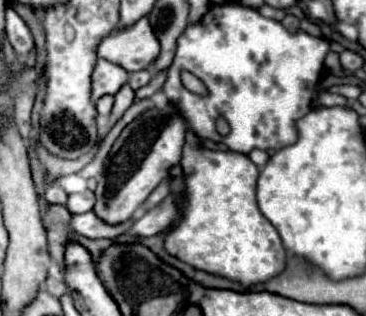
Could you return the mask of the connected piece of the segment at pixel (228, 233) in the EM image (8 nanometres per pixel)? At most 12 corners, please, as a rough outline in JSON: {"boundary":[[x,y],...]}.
{"boundary":[[187,130],[181,220],[165,250],[243,286],[285,248],[257,166]]}

